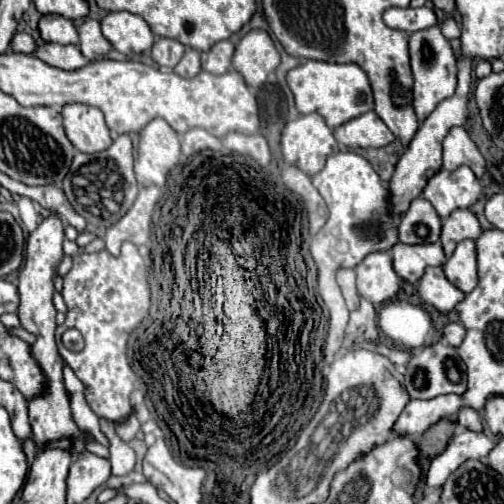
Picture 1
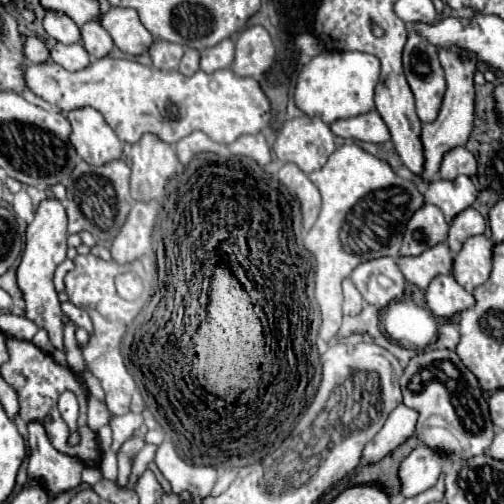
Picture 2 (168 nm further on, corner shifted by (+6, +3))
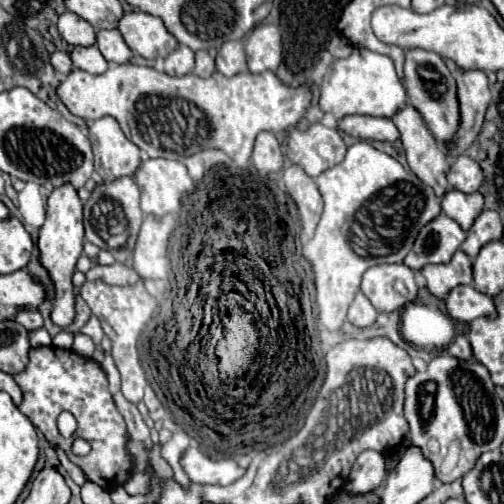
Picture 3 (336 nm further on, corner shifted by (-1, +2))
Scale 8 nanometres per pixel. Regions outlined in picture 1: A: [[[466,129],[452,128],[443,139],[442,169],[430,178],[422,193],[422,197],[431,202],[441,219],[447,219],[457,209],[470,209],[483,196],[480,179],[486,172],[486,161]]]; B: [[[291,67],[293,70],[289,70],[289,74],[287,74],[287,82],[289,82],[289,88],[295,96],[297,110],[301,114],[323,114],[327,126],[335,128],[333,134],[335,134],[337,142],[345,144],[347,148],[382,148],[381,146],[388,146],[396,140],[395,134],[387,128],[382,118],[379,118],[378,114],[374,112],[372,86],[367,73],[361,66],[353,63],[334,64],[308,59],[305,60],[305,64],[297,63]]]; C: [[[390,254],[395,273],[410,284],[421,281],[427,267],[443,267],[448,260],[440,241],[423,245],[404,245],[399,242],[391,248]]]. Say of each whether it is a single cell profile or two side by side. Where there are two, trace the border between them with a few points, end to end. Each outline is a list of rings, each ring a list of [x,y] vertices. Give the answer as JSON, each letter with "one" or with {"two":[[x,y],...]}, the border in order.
{"A":{"two":[[442,169],[452,170],[459,165],[465,165],[479,179]]},"B":{"two":[[373,111],[367,110],[335,128]]},"C":"one"}

